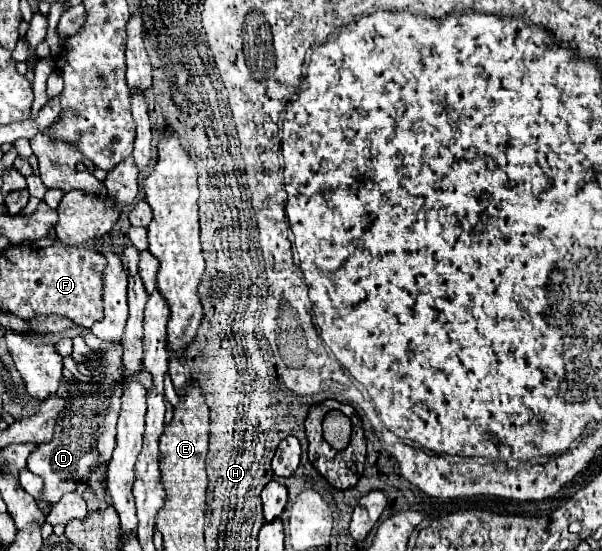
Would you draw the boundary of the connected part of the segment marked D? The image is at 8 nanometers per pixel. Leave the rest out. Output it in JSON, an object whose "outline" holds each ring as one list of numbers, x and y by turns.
{"outline":[[74,338,72,358,76,364,88,366,90,378,92,378,90,382,96,384,98,390,92,390,92,392,72,390,56,422,54,438,46,444,36,444,36,448,28,456,28,470,32,474,38,474,44,480,44,490,40,498,36,498,38,508,42,510,44,516,48,516,50,506,56,504,66,492,74,492,78,484,86,482,90,472,100,464,100,460,108,462,116,446,116,420,120,414,122,388,114,384,124,380,120,344,114,342,108,350,92,350,86,346,82,338]]}

